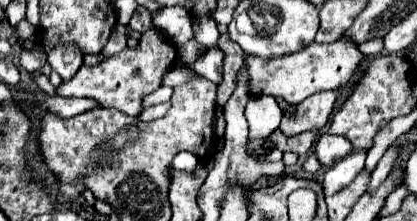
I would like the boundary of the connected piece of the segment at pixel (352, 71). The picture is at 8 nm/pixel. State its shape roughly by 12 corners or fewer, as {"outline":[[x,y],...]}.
{"outline":[[353,41],[245,55],[253,95],[301,103],[359,73]]}

